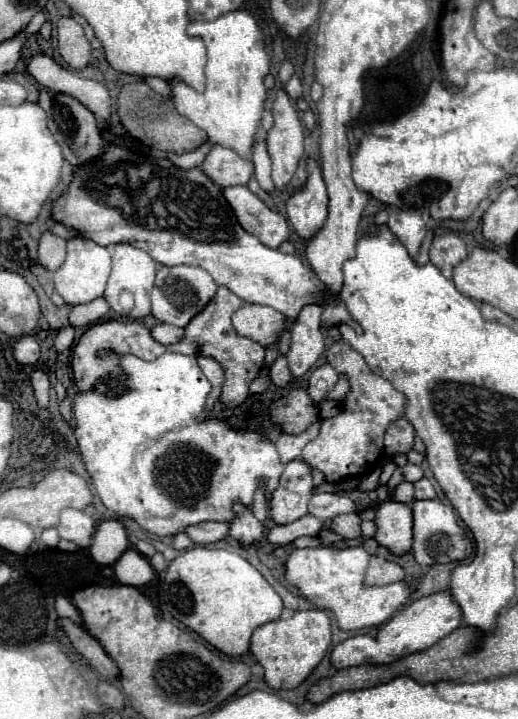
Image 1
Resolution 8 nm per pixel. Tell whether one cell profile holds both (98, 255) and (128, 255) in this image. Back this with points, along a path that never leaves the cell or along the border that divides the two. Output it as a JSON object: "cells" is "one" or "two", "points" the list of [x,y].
{"cells":"two","points":[[105,298],[107,282],[109,282],[111,270],[113,270],[113,248],[115,248],[115,245]]}

